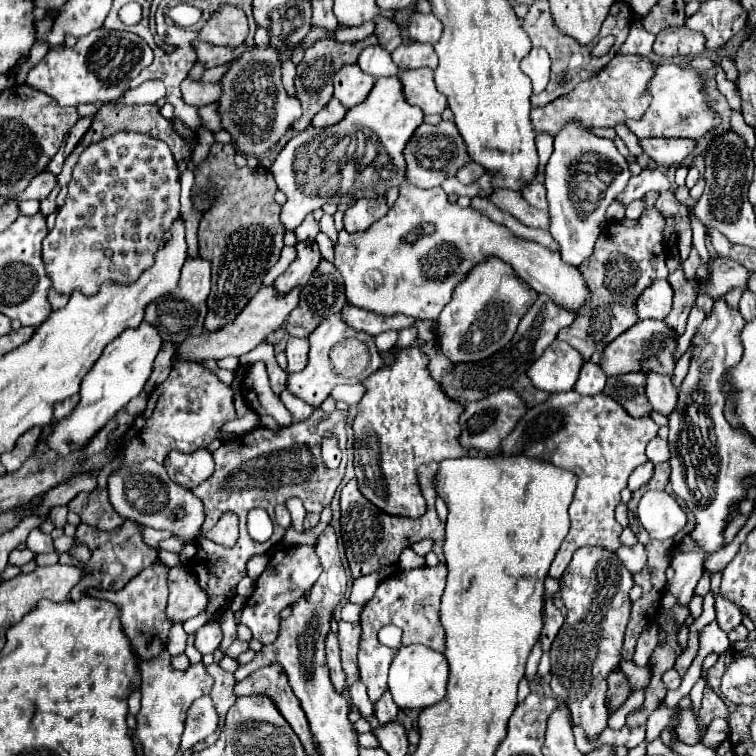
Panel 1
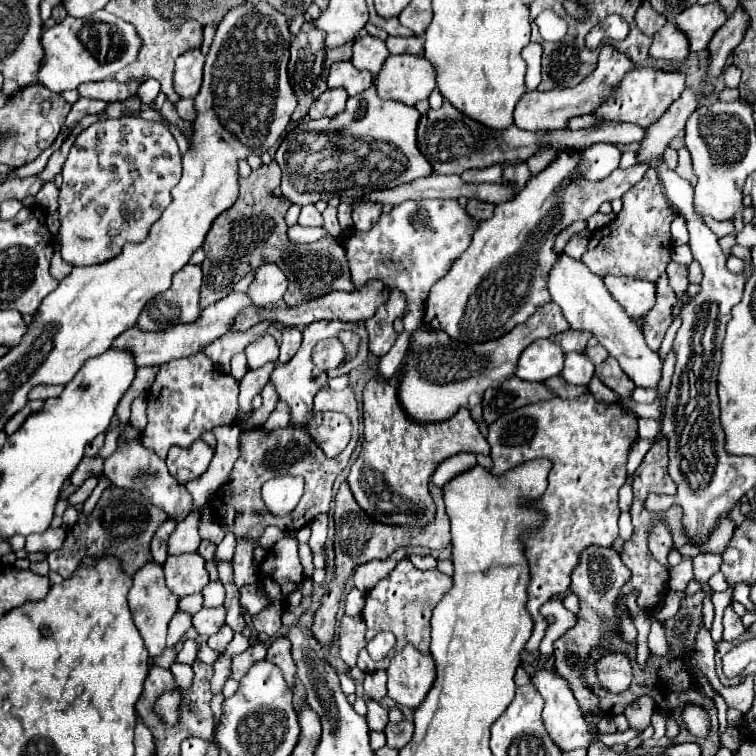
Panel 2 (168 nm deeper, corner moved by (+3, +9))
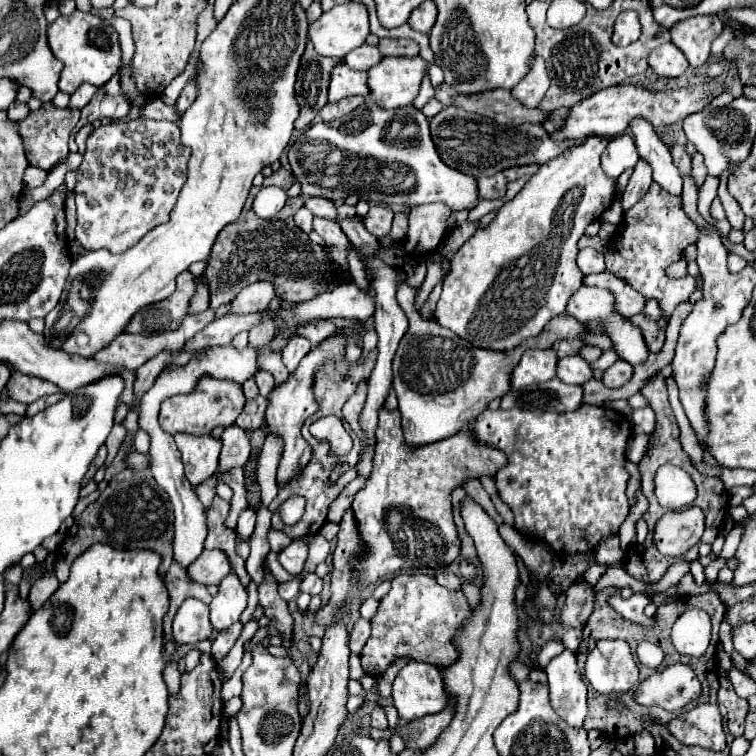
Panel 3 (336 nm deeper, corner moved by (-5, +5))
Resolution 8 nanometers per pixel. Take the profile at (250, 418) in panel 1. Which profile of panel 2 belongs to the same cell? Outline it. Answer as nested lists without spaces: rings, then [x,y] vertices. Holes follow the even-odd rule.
[[[266,363],[264,367],[260,367],[256,371],[248,371],[244,375],[244,379],[240,381],[240,399],[238,399],[238,405],[240,405],[242,413],[244,413],[244,417],[238,419],[238,425],[244,425],[250,419],[250,415],[252,415],[252,399],[268,383],[272,369],[274,369],[274,363]]]

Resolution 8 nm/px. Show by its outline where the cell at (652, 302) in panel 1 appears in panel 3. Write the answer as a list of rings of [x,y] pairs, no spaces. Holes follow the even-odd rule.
[[[612,273],[586,275],[584,285],[594,285],[594,287],[608,289],[616,299],[616,309],[622,317],[632,317],[632,315],[636,315],[644,309],[644,297]]]

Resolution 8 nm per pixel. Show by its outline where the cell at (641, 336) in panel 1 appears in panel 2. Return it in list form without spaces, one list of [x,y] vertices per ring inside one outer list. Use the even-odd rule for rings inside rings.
[[[596,345],[596,347],[588,347],[588,349],[586,349],[586,355],[592,359],[594,365],[600,365],[600,363],[606,361],[608,351],[606,351],[602,345]]]

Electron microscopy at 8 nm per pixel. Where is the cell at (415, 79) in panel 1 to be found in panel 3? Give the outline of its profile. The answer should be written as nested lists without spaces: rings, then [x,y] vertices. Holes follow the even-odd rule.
[[[384,57],[374,69],[368,69],[368,89],[372,99],[382,107],[382,109],[396,109],[410,105],[414,97],[418,95],[420,81],[426,73],[426,61],[422,57]]]

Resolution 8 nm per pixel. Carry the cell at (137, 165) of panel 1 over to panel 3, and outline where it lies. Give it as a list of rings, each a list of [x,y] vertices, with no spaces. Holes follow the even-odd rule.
[[[134,119],[120,123],[102,123],[92,131],[86,143],[84,161],[78,167],[78,183],[74,189],[78,225],[76,239],[86,251],[108,249],[112,253],[124,253],[136,245],[150,229],[170,219],[170,211],[176,205],[176,197],[186,181],[186,163],[190,149],[180,143],[180,127],[172,121]]]

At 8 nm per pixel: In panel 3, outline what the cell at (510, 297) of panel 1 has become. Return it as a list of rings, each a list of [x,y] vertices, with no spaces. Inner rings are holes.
[[[586,135],[580,145],[574,145],[574,149],[566,149],[552,161],[544,163],[538,173],[526,181],[522,191],[498,209],[492,223],[486,229],[476,231],[458,249],[452,257],[454,261],[450,261],[450,275],[444,281],[434,311],[438,325],[454,331],[474,347],[512,351],[524,339],[538,337],[552,317],[564,313],[568,299],[584,279],[576,265],[578,239],[584,235],[584,227],[598,221],[616,197],[616,181],[600,169],[600,155],[606,149],[608,139],[610,137],[606,135]]]

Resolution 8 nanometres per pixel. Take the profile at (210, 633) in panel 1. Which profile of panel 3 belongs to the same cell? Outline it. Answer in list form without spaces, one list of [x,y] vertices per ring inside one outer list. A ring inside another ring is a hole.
[[[228,573],[218,589],[218,595],[210,603],[210,621],[216,631],[228,629],[236,623],[246,609],[246,587],[240,583],[236,573]]]

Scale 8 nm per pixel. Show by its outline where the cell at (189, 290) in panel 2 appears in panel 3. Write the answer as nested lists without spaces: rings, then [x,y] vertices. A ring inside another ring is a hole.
[[[190,271],[180,273],[176,277],[176,291],[168,299],[140,309],[140,313],[136,313],[136,317],[132,317],[132,321],[128,323],[126,333],[152,335],[178,329],[182,319],[186,317],[186,307],[194,291],[196,291],[196,277]]]

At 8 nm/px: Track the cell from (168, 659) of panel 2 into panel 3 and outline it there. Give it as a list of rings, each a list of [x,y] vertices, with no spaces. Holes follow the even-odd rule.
[[[166,663],[164,677],[166,677],[166,685],[170,689],[170,694],[177,695],[180,691],[180,671],[178,671],[178,667],[174,663]]]

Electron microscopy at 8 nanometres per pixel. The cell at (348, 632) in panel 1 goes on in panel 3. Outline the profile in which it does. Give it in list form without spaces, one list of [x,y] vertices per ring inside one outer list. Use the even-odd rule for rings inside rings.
[[[358,619],[354,623],[352,633],[350,633],[350,651],[352,653],[360,653],[362,647],[364,647],[364,643],[368,641],[368,637],[370,637],[370,621]]]

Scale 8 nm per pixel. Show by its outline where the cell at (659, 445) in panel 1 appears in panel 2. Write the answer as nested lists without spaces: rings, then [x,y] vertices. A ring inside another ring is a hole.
[[[638,419],[640,439],[656,439],[660,435],[660,423],[654,419]]]

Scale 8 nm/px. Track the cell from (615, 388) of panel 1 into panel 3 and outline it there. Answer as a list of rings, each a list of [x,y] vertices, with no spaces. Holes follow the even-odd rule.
[[[616,361],[612,367],[608,367],[604,371],[602,383],[606,387],[622,387],[628,379],[632,377],[632,365],[628,365],[628,361]]]

